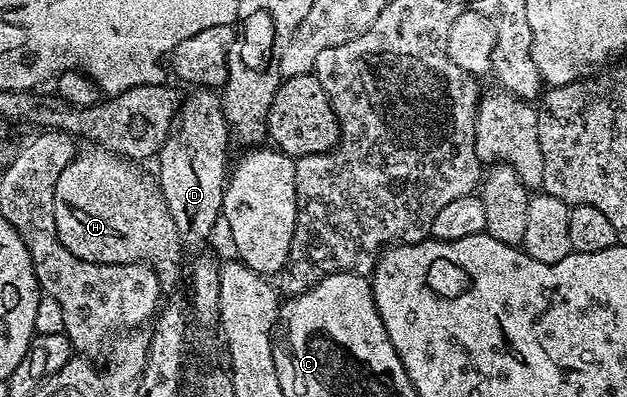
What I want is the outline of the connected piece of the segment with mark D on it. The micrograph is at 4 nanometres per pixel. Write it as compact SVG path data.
M199 88L182 101L179 114L166 142L159 147L157 179L167 203L169 214L177 226L183 251L195 254L211 236L215 223L223 215L223 192L227 188L229 160L227 143L232 143L231 129L223 113L223 101L218 91Z

